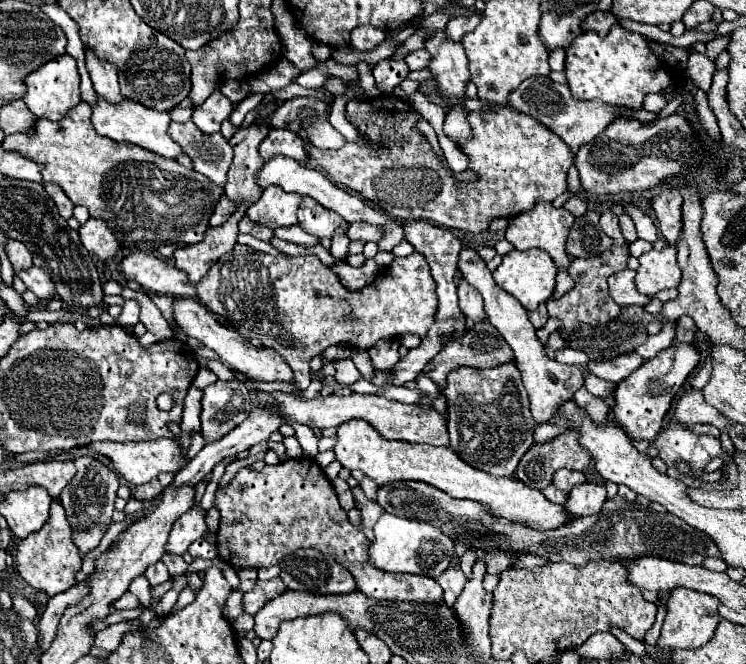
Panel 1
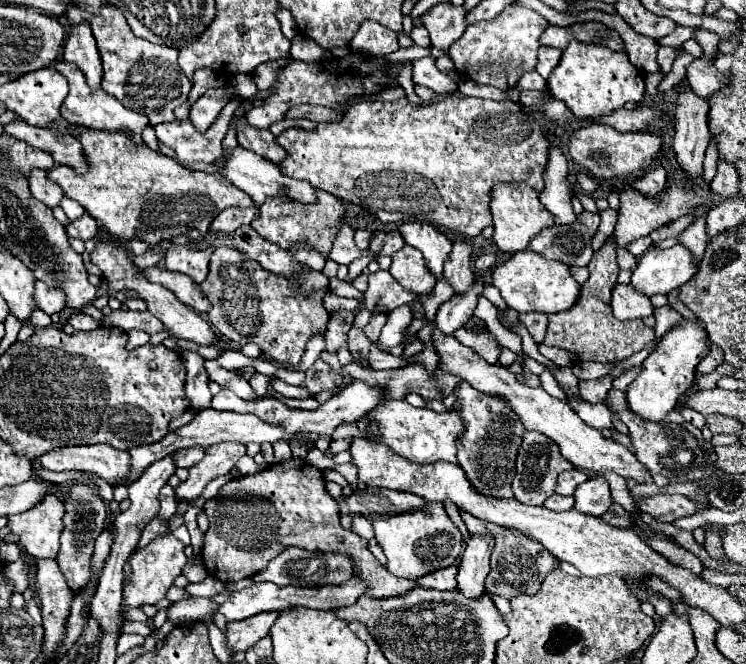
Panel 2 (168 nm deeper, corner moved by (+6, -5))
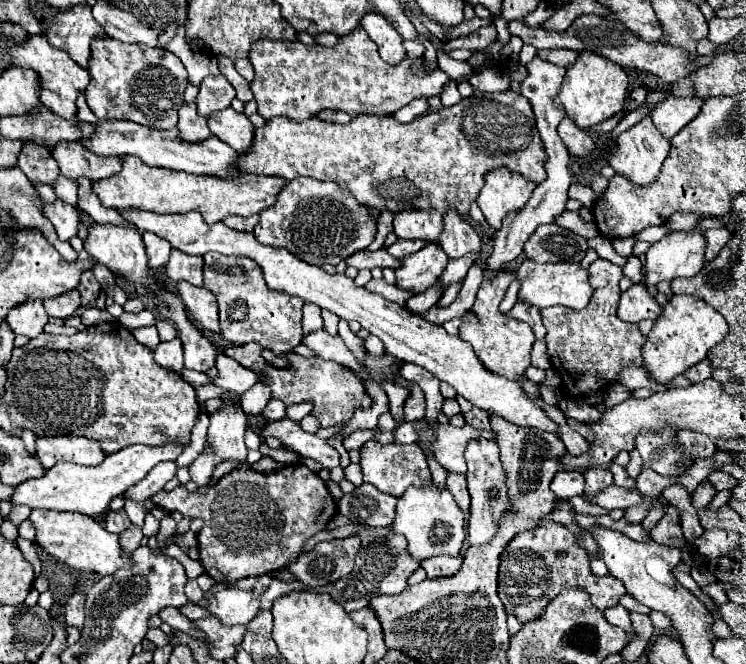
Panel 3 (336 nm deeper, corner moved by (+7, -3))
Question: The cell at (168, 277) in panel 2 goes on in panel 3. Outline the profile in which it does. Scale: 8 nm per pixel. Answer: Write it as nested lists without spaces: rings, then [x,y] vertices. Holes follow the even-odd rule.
[[[178,282],[176,290],[180,294],[180,298],[184,300],[188,312],[192,314],[192,318],[206,330],[220,334],[220,322],[218,322],[218,304],[216,298],[210,290],[206,290],[204,286],[192,286],[188,282]]]

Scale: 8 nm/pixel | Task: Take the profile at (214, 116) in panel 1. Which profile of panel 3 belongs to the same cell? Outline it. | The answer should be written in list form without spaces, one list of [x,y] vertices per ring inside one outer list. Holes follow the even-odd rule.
[[[222,74],[220,76],[206,76],[200,84],[200,94],[196,98],[200,116],[210,116],[212,112],[228,108],[234,96],[236,96],[236,90]]]

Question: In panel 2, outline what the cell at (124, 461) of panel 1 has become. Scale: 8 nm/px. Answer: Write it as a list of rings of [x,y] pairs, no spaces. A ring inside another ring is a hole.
[[[93,444],[93,446],[65,446],[65,448],[55,448],[39,458],[41,466],[53,472],[91,472],[109,482],[111,486],[117,486],[125,474],[129,474],[129,452],[127,450],[115,450],[113,446],[107,444]]]

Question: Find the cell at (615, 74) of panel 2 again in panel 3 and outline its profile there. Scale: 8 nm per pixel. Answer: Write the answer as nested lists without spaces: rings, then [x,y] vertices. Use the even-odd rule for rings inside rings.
[[[582,52],[578,56],[576,64],[572,64],[568,68],[568,72],[560,84],[560,90],[558,90],[558,100],[564,104],[566,114],[572,116],[576,120],[576,124],[584,130],[618,114],[624,108],[626,98],[628,98],[626,72],[618,64],[614,64],[602,56],[596,56],[592,52]]]

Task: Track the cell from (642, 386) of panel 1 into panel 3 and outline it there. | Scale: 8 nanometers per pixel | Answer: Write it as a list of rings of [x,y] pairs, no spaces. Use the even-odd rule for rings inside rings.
[[[686,294],[672,296],[664,306],[662,314],[658,316],[658,320],[654,322],[654,328],[646,336],[646,344],[642,348],[646,370],[656,382],[666,384],[674,376],[684,374],[686,368],[704,360],[706,352],[712,346],[720,344],[726,338],[726,334],[728,334],[726,320],[710,304],[700,300],[698,296]]]

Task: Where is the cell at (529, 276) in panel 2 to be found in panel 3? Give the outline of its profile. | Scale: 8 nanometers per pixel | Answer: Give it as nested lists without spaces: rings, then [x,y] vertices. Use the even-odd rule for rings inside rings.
[[[524,260],[518,268],[518,280],[522,284],[518,298],[526,300],[532,306],[548,308],[548,306],[568,306],[572,310],[582,310],[588,306],[594,288],[588,282],[588,270],[574,262],[558,262],[558,264],[536,264],[532,260]]]

